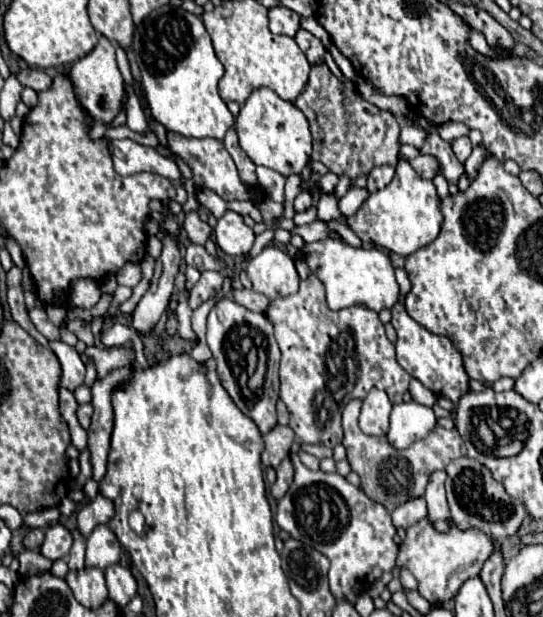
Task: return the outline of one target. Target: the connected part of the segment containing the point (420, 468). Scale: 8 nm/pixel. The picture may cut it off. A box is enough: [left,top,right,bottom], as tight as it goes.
[343,398,465,512]

